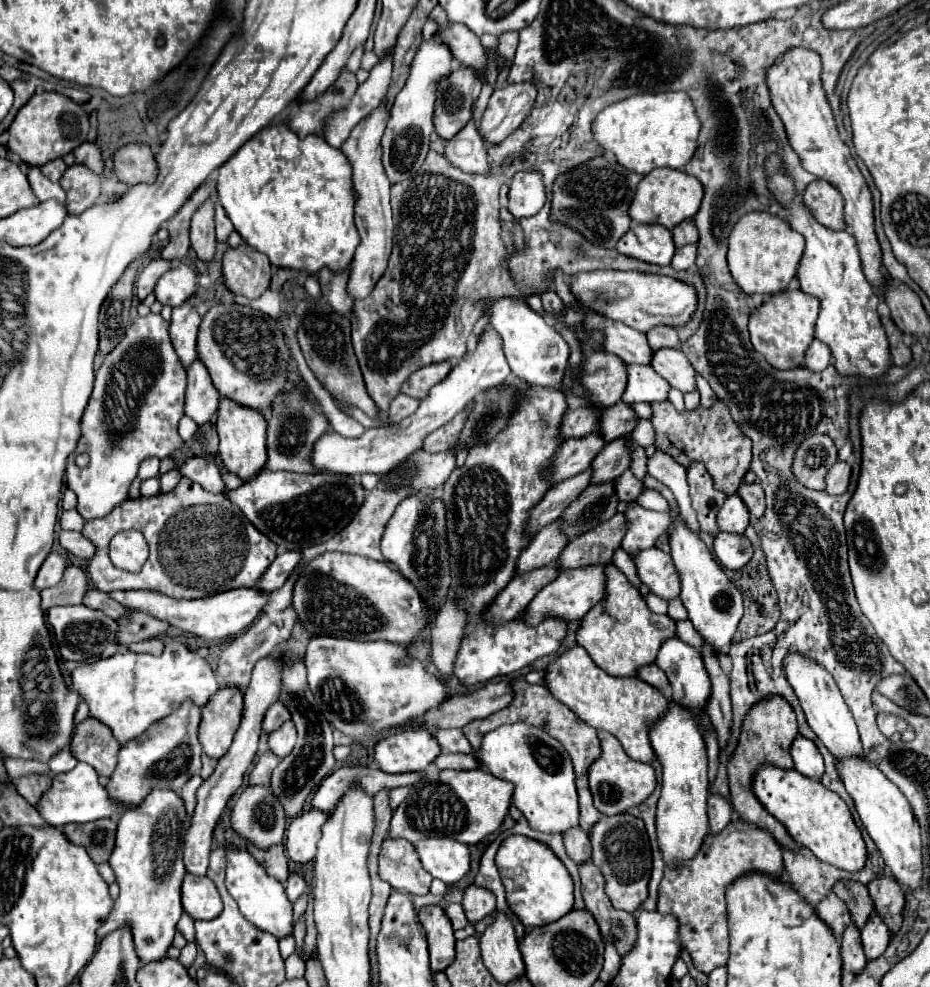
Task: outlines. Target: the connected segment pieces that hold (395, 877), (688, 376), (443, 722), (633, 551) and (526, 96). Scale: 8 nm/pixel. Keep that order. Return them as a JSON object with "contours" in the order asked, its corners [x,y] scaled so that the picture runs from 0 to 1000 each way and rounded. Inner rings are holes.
{"contours":[[[[413,850],[409,862],[409,889],[426,903],[458,907],[465,887],[454,878],[445,856],[437,850]]],[[[729,354],[703,356],[701,374],[733,398],[748,396],[748,376],[738,360]]],[[[529,690],[508,702],[484,706],[471,722],[462,722],[462,730],[471,730],[471,739],[499,737],[510,728],[520,728],[538,718],[544,718],[551,708],[551,690]]],[[[686,510],[677,512],[677,516],[673,518],[673,524],[675,524],[675,540],[669,548],[669,556],[677,564],[684,564],[692,556],[705,554],[708,544],[716,540],[720,532],[718,520],[697,518],[697,516],[690,516]]],[[[570,82],[531,90],[516,127],[516,137],[520,143],[531,147],[553,135],[570,117],[576,96],[578,88]]]]}

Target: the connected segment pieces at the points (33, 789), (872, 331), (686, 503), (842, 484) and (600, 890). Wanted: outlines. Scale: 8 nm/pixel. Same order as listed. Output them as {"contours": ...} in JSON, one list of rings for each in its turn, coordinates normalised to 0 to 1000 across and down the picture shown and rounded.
{"contours":[[[[32,785],[32,787],[26,787],[26,789],[15,789],[15,795],[17,795],[19,803],[24,803],[24,807],[28,807],[28,812],[39,818],[43,807],[47,805],[47,801],[54,799],[56,789],[54,787]]],[[[828,159],[824,163],[824,175],[828,194],[854,216],[854,220],[847,224],[849,230],[862,236],[867,242],[867,252],[860,262],[856,281],[865,297],[882,303],[882,319],[877,325],[875,341],[890,350],[899,378],[903,382],[942,384],[953,380],[959,372],[959,366],[955,343],[942,317],[942,309],[946,303],[927,277],[918,240],[912,234],[892,234],[875,224],[871,214],[856,204],[854,185],[841,173],[841,165],[837,159]]],[[[705,457],[699,465],[697,465],[697,479],[708,485],[710,489],[714,489],[727,504],[729,512],[731,512],[731,522],[733,528],[738,532],[740,538],[744,538],[746,542],[753,542],[753,532],[748,528],[746,516],[742,512],[742,504],[740,504],[740,489],[738,489],[738,475],[733,475],[733,471],[729,471],[720,461]]],[[[899,467],[899,471],[895,471],[892,479],[888,481],[888,497],[892,502],[905,502],[910,499],[912,491],[914,491],[914,483],[916,483],[916,475],[912,469],[908,467]]],[[[637,872],[624,876],[624,893],[626,893],[626,909],[630,921],[639,927],[647,951],[656,951],[667,970],[671,970],[686,951],[684,929],[673,923],[665,923],[658,919],[656,911],[649,905],[649,889]]]]}

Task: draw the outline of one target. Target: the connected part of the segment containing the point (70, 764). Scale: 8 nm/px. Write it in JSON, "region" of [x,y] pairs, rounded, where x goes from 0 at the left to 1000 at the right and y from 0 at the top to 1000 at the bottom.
{"region":[[[71,757],[67,763],[58,765],[58,769],[54,769],[52,777],[54,777],[54,781],[56,781],[58,785],[62,785],[62,783],[71,783],[71,781],[80,779],[80,777],[82,777],[82,773],[84,773],[84,771],[77,767],[75,759]]]}

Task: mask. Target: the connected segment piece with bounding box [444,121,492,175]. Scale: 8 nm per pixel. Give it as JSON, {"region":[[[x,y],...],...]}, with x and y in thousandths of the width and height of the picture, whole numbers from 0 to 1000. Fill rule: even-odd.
{"region":[[[505,123],[505,127],[501,127],[501,131],[492,135],[492,139],[480,143],[477,159],[501,175],[523,177],[529,171],[520,143],[512,133],[510,123]]]}

